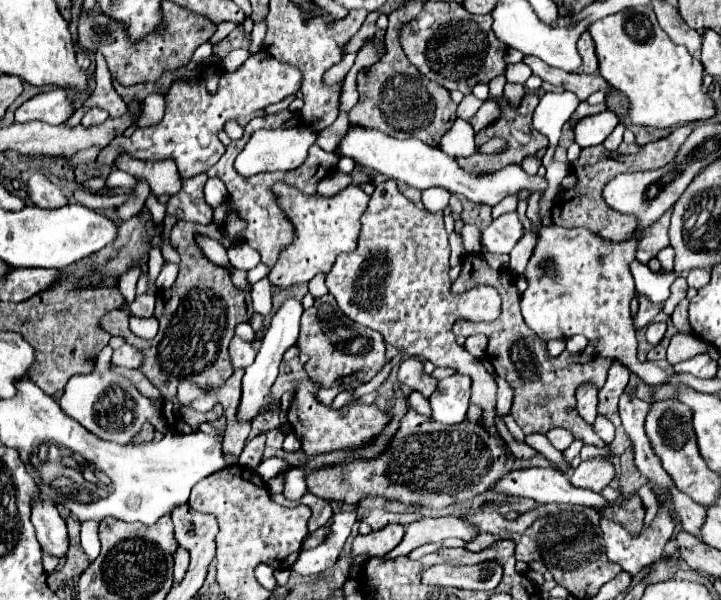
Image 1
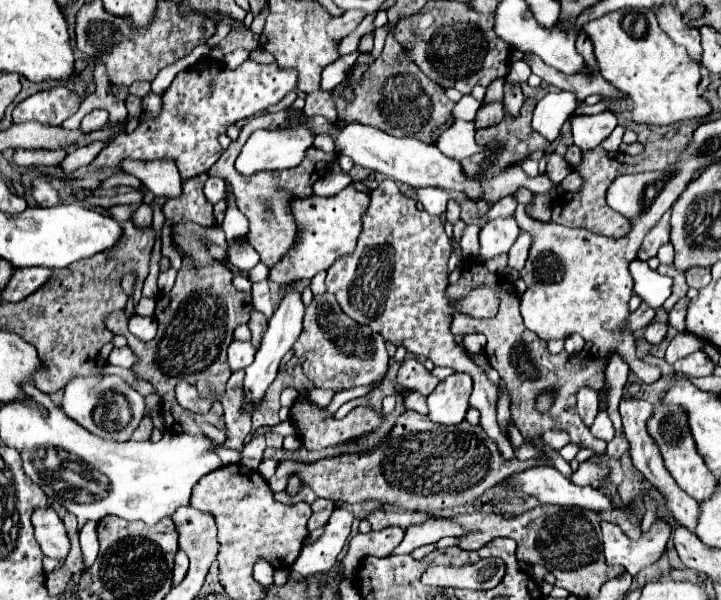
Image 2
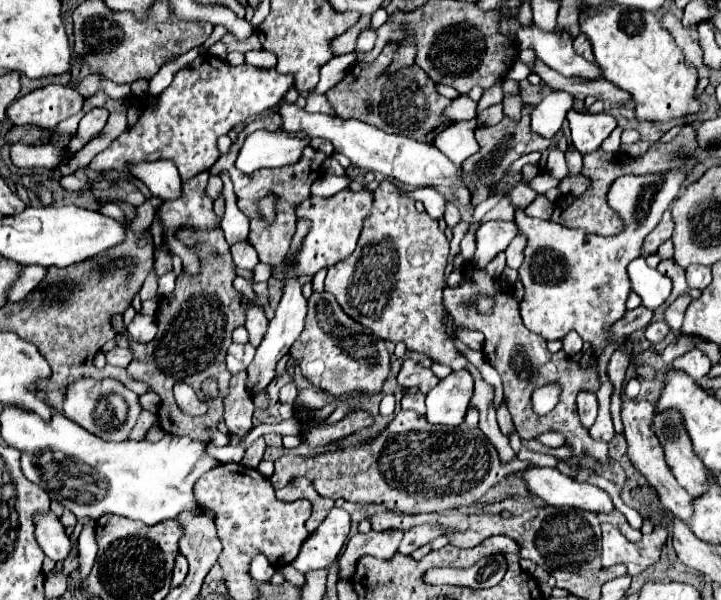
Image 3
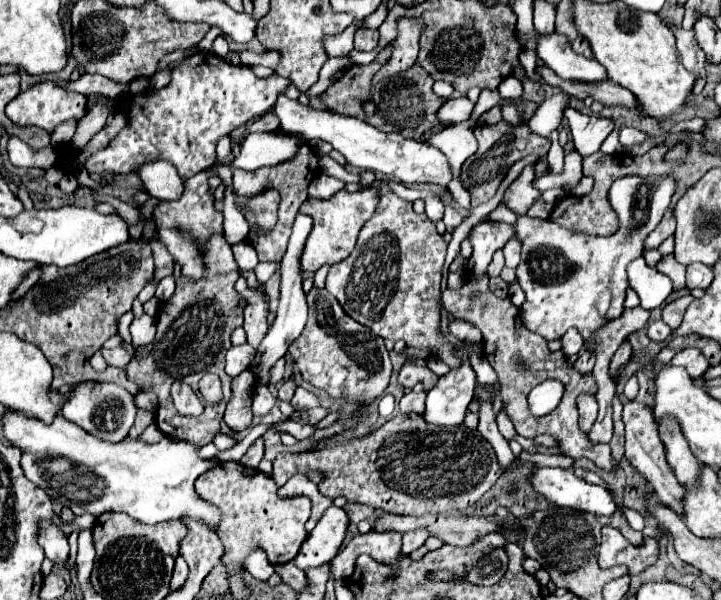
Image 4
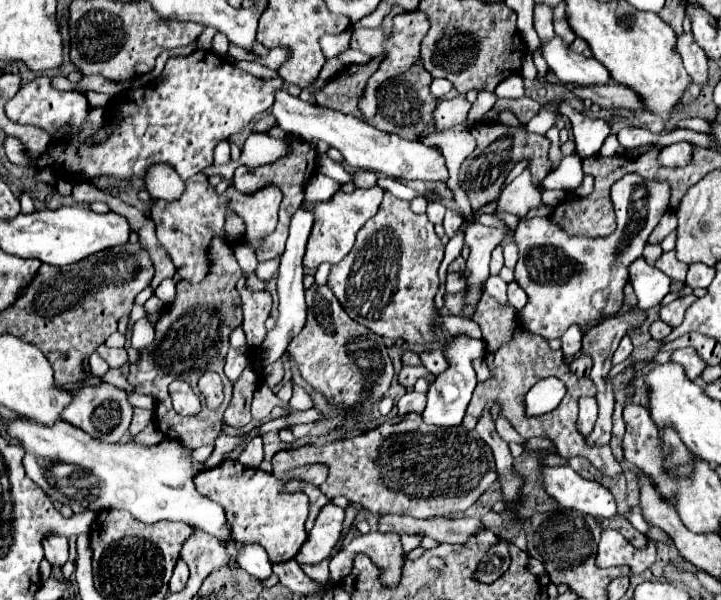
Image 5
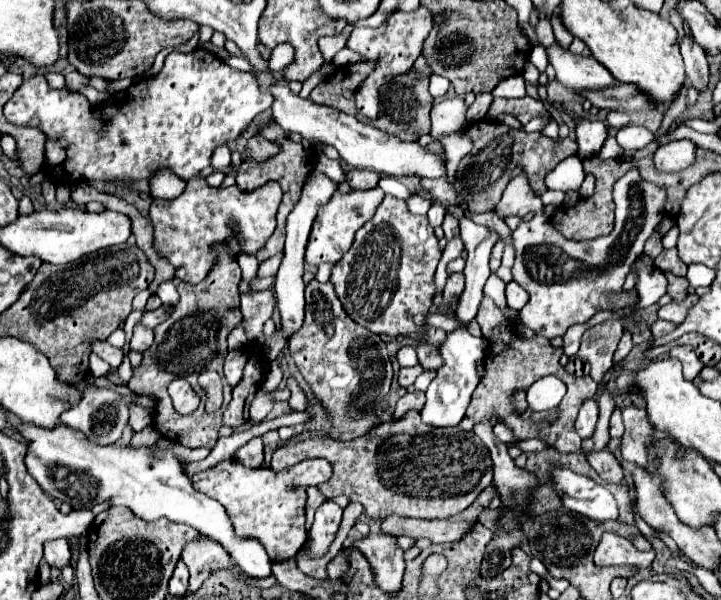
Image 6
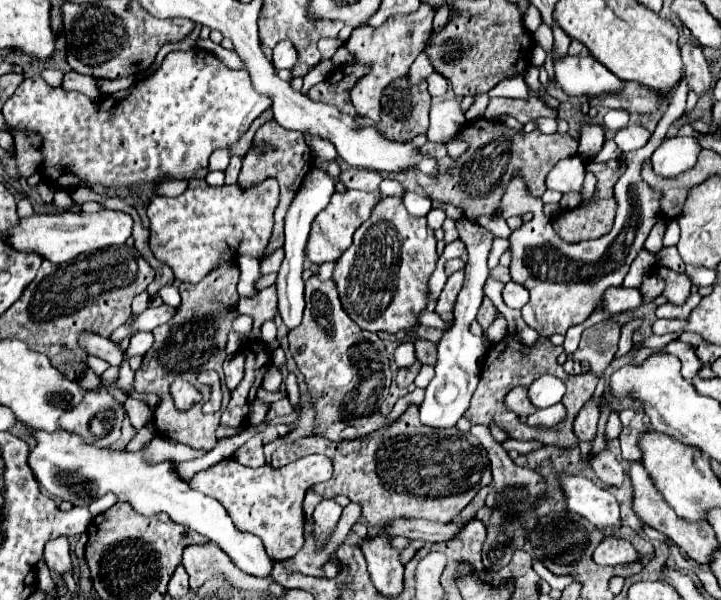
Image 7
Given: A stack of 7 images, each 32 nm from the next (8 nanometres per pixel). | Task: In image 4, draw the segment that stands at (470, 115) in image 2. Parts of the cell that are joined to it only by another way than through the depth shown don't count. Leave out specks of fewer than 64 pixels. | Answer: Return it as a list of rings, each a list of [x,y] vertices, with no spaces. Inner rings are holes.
[[[460,96],[460,98],[450,98],[448,102],[444,102],[438,110],[438,120],[442,126],[452,126],[452,124],[458,124],[458,122],[464,122],[470,118],[470,112],[472,112],[474,104],[466,98],[466,96]]]

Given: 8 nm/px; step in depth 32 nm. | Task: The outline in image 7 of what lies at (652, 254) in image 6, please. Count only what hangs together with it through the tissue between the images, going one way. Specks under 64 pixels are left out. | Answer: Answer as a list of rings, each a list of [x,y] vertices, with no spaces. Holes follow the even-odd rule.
[[[660,219],[652,228],[644,243],[644,248],[653,254],[657,254],[663,247],[663,236],[666,231],[666,224]]]

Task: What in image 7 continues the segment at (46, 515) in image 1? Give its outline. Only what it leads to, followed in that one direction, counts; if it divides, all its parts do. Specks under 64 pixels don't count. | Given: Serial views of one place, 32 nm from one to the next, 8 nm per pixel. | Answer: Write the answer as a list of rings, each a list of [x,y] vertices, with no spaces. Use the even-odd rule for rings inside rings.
[[[56,538],[56,540],[50,540],[44,548],[44,560],[48,564],[48,568],[60,576],[64,574],[72,574],[74,572],[74,566],[72,566],[72,558],[68,554],[70,550],[70,544],[66,538]]]

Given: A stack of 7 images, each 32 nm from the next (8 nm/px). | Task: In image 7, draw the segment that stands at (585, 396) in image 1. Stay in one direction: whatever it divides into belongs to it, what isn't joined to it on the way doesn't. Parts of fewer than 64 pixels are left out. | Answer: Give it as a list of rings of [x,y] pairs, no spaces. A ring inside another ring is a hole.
[[[588,402],[576,416],[574,420],[574,434],[578,436],[580,442],[592,442],[598,432],[598,418],[600,418],[600,408],[596,402]]]

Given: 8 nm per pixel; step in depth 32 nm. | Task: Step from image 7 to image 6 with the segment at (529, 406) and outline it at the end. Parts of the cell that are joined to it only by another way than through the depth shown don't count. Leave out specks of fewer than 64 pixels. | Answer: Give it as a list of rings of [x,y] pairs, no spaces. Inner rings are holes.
[[[516,390],[512,394],[512,404],[516,408],[516,412],[526,414],[528,412],[528,400],[526,400],[526,390]]]

